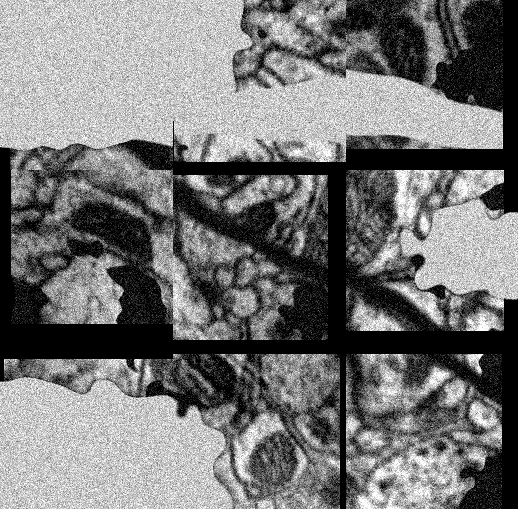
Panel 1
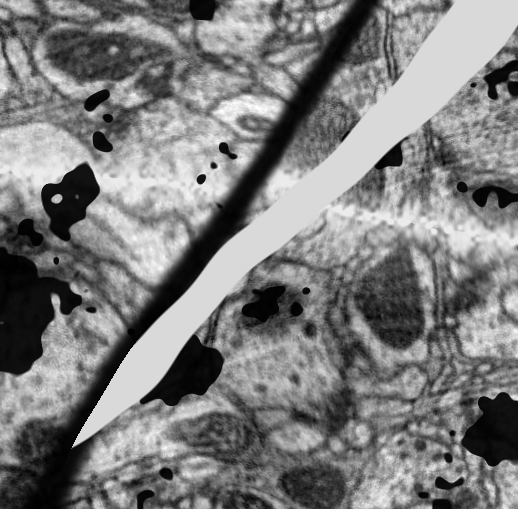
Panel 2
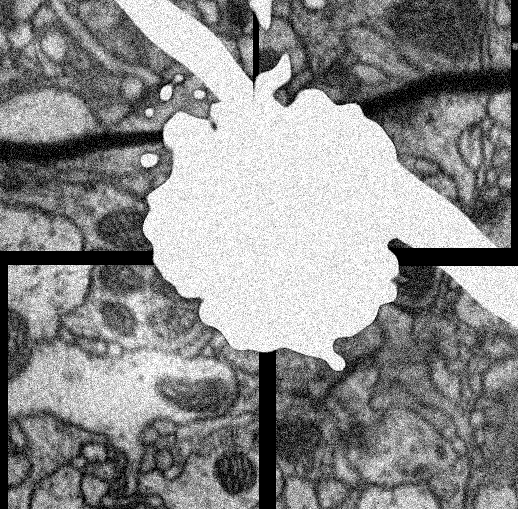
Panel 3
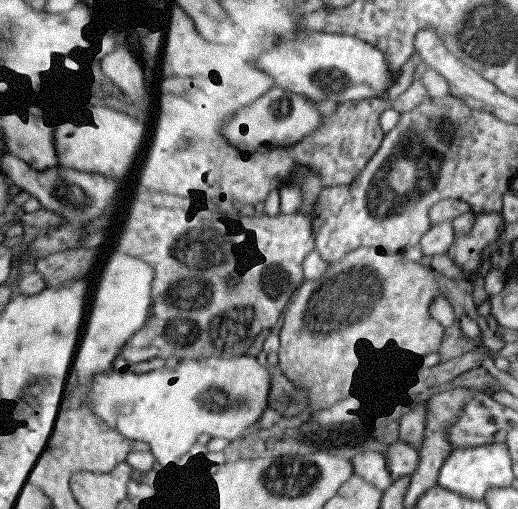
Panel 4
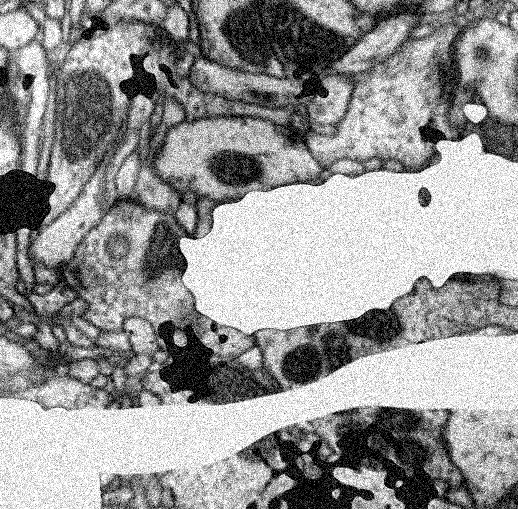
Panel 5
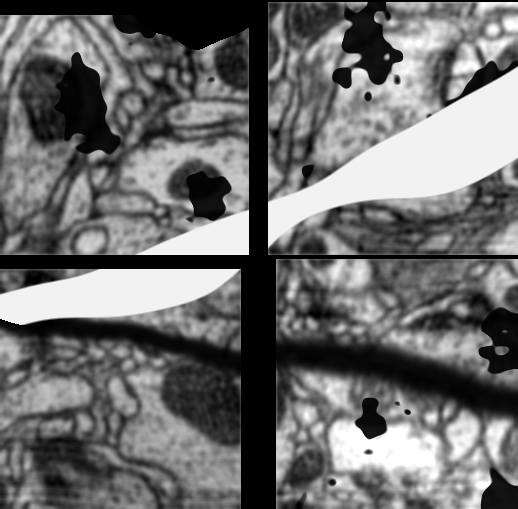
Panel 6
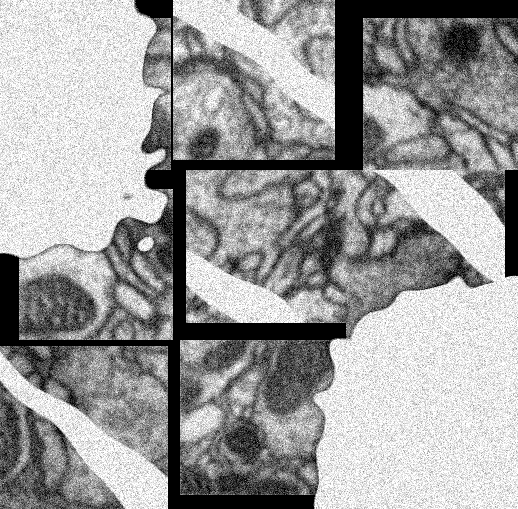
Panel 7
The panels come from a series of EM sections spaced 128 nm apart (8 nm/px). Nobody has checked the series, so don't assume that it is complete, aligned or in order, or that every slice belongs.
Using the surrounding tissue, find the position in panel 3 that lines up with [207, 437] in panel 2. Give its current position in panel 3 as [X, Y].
[209, 399]

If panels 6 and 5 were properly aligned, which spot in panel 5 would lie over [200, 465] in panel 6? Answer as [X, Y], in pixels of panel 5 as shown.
[241, 498]

